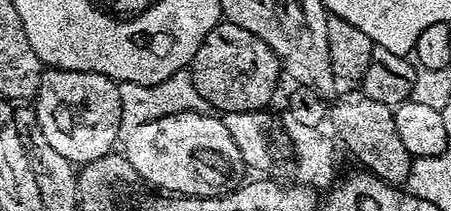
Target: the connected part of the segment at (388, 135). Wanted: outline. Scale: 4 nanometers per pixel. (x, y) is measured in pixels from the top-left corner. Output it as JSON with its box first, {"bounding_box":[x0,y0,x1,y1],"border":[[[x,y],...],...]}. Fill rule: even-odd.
{"bounding_box":[329,90,413,186],"border":[[[362,90],[342,92],[334,97],[329,108],[329,124],[335,127],[334,135],[338,143],[342,147],[344,144],[352,156],[363,163],[360,165],[366,171],[372,172],[385,183],[392,186],[406,185],[413,158],[409,150],[405,150],[405,145],[401,143],[401,137],[397,134],[397,122],[392,105],[375,101]]]}

